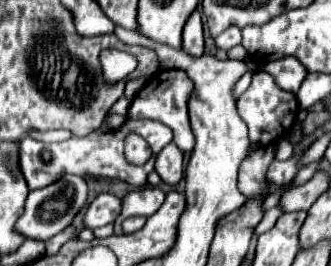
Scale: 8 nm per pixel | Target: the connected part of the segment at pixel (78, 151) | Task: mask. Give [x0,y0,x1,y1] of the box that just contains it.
[20,117,172,191]

